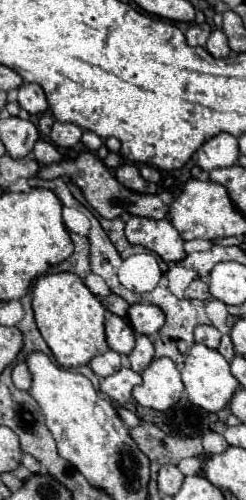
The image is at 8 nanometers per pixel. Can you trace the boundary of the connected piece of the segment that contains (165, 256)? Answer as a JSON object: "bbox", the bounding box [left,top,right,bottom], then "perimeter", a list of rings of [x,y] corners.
{"bbox":[125,217,185,263],"perimeter":[[[131,217],[125,225],[125,237],[133,245],[155,251],[165,263],[177,263],[185,257],[183,239],[169,219],[157,221],[149,217]]]}

